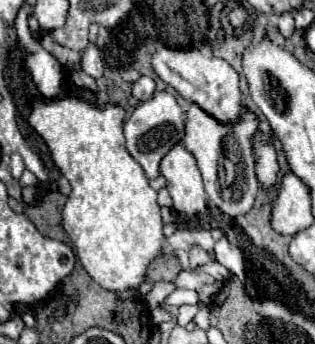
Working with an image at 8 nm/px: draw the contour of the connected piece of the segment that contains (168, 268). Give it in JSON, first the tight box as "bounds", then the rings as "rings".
{"bounds":[148,256,180,280],"rings":[[[160,256],[148,270],[148,280],[174,280],[180,272],[180,264],[174,256]]]}

